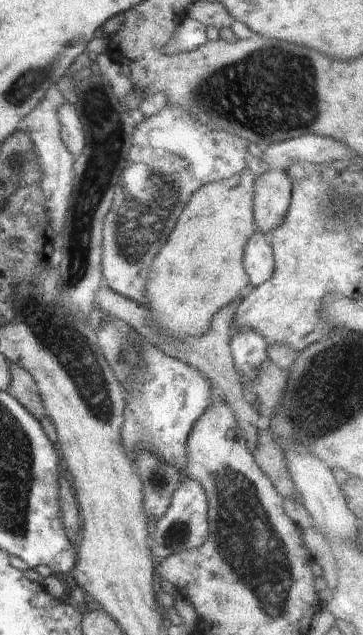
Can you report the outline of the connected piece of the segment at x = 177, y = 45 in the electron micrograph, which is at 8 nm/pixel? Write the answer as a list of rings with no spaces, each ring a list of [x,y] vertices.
[[[184,18],[182,24],[178,26],[178,30],[174,32],[176,36],[170,38],[170,42],[166,42],[164,46],[160,46],[162,54],[172,52],[186,52],[186,50],[196,50],[198,46],[202,46],[208,40],[206,34],[206,25],[190,18]]]

